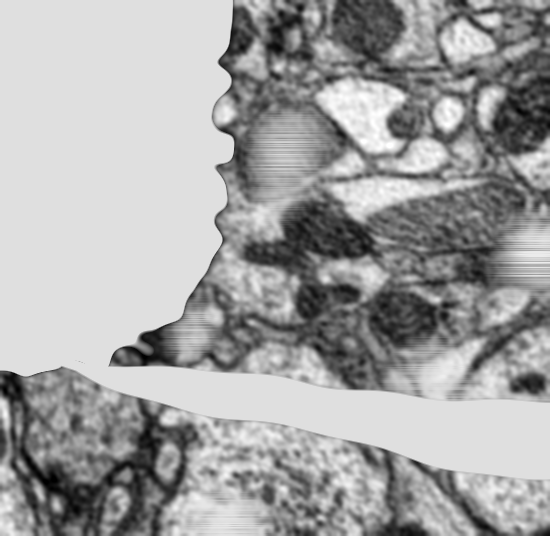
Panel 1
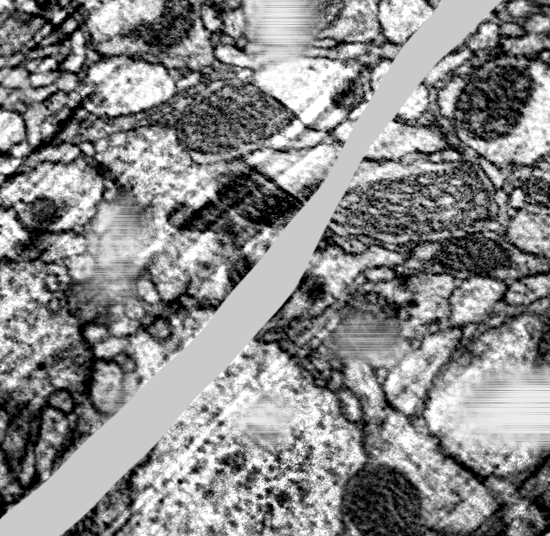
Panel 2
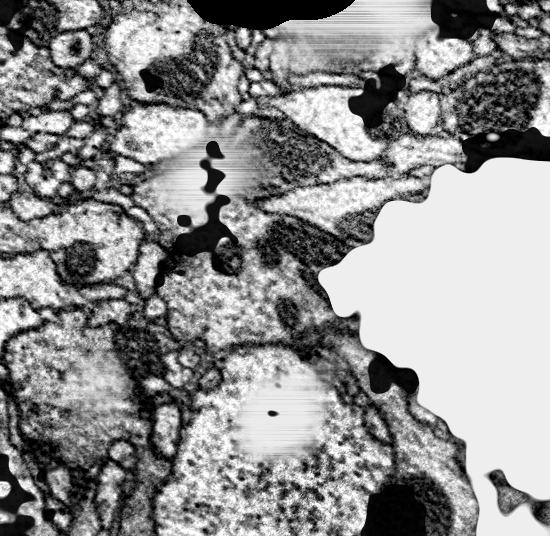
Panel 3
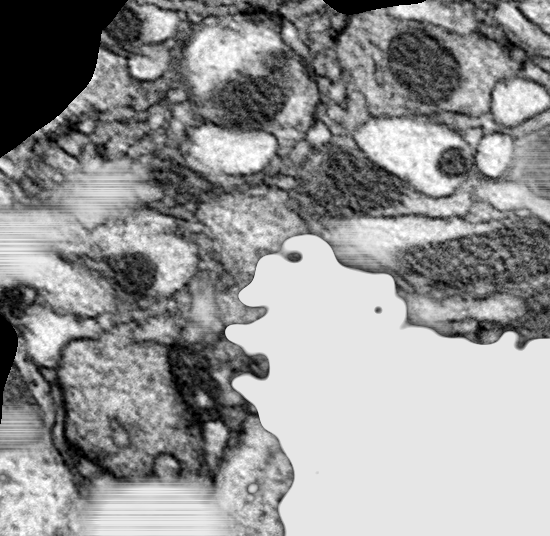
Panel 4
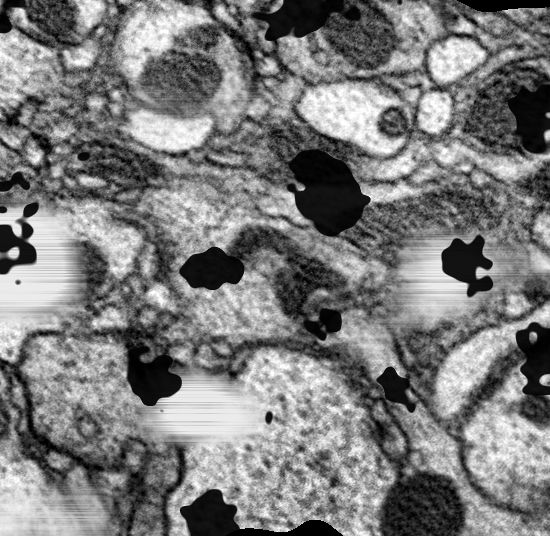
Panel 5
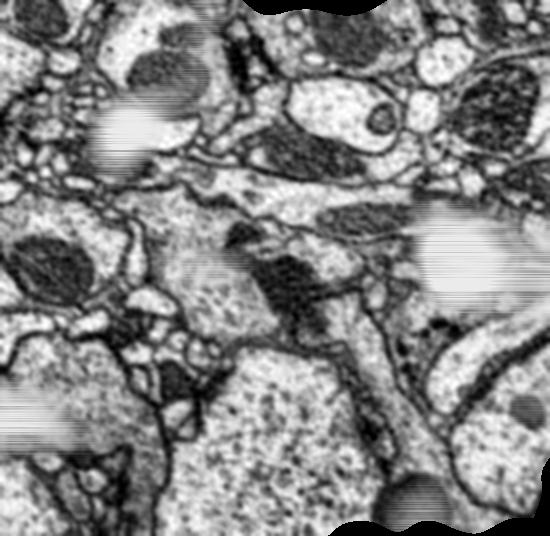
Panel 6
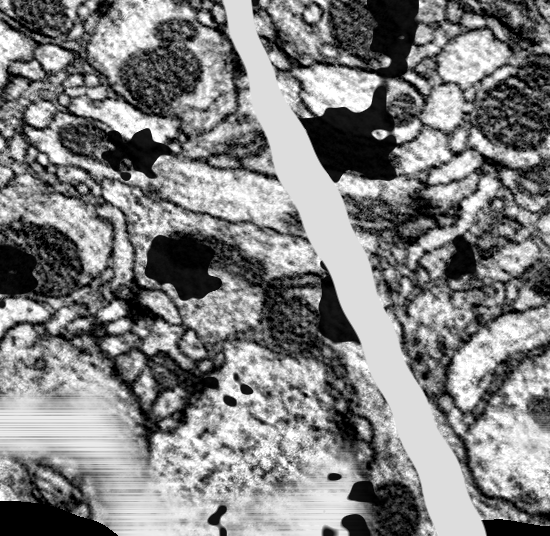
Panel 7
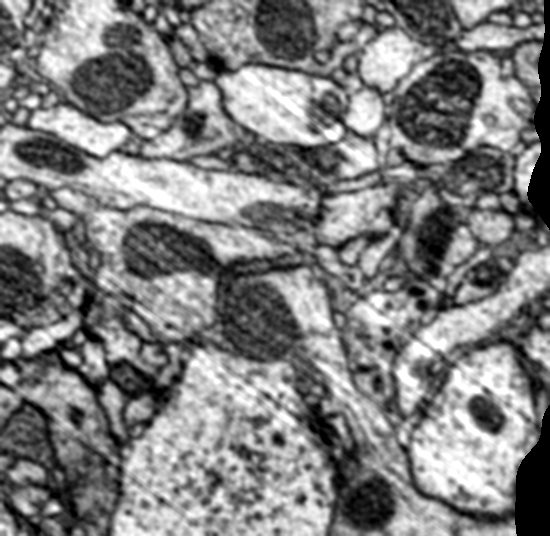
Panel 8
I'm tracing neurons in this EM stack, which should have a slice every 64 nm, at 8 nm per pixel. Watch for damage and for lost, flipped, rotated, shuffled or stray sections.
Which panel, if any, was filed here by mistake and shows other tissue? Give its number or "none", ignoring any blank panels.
none

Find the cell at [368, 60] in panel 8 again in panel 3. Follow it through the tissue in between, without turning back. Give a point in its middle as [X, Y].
[440, 52]

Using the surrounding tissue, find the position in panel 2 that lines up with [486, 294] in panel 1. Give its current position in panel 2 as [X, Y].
[452, 290]

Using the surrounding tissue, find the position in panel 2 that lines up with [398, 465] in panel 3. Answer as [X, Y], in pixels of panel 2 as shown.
[371, 451]

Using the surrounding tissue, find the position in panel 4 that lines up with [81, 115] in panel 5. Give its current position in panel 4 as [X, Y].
[142, 126]

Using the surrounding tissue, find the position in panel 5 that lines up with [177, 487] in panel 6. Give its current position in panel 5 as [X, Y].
[188, 487]

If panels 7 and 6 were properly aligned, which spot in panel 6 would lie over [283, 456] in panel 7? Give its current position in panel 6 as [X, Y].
[303, 456]

